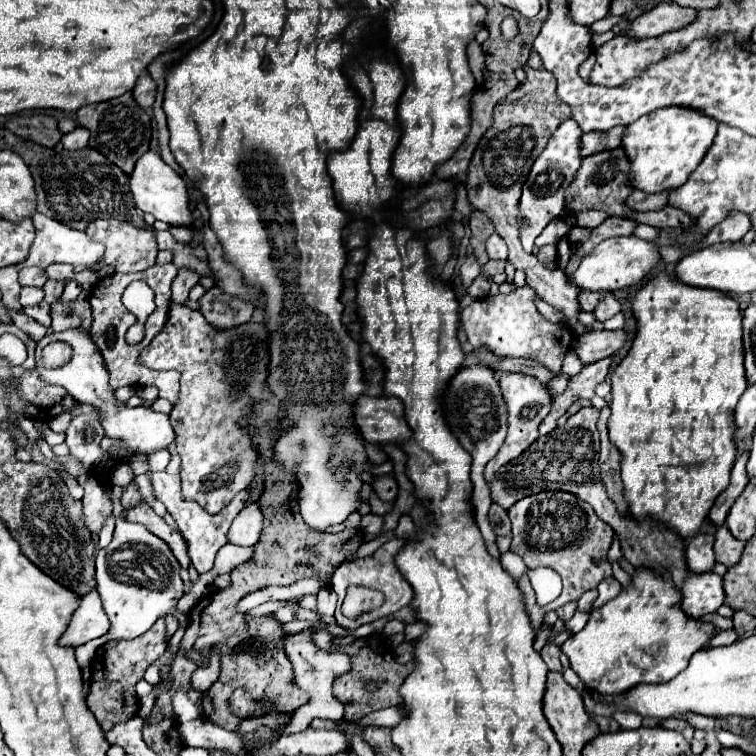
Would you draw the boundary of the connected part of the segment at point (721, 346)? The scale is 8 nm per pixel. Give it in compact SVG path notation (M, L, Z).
M664 273L652 277L632 299L632 309L638 319L638 333L634 337L634 343L628 351L628 355L622 359L622 363L614 369L612 373L612 403L610 403L610 419L608 419L608 433L610 433L610 443L614 443L622 455L620 461L620 475L622 475L622 485L624 485L624 499L628 503L630 515L634 521L644 521L652 519L658 523L666 523L668 529L678 533L684 539L694 537L700 531L700 525L708 517L708 511L712 509L716 497L728 487L730 483L730 471L736 461L736 423L734 423L734 409L740 399L740 395L746 391L748 381L744 375L744 353L742 353L742 315L738 303L718 291L710 289L696 289L680 283L674 277L668 277Z

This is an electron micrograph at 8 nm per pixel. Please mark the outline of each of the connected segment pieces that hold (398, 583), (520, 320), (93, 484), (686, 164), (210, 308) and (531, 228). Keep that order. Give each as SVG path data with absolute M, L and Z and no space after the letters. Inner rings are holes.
M392 539L392 541L384 543L374 555L364 557L364 559L356 559L356 561L344 561L344 563L340 563L340 565L334 569L332 579L330 579L330 585L332 585L332 589L334 589L336 595L338 595L338 609L336 609L336 623L338 623L338 625L348 627L348 629L356 629L356 627L360 627L360 625L364 625L364 623L370 623L370 621L378 619L378 617L392 615L392 613L396 613L398 609L402 609L402 607L406 607L406 605L412 603L414 591L412 591L410 583L400 575L396 563L394 563L394 555L396 555L404 545L406 545L404 539ZM350 585L360 585L360 587L368 587L368 589L382 591L382 593L386 595L386 603L384 603L380 609L376 609L376 611L372 611L372 613L368 613L368 615L362 615L360 619L348 619L348 617L342 615L340 605L342 605L342 601L344 601L346 587L350 587Z
M530 285L516 287L508 295L490 295L476 299L464 309L464 333L472 347L486 345L492 353L500 357L528 357L550 371L558 373L566 353L572 349L570 331L566 325L554 325L544 319L536 307L536 291Z
M80 475L78 483L84 487L84 497L82 497L84 523L90 529L90 533L96 535L100 533L106 519L112 517L112 501L108 499L104 487L98 483L96 477Z
M664 107L656 109L638 121L630 123L622 137L622 147L630 157L630 177L636 189L646 193L660 193L666 189L678 189L692 171L702 163L718 131L718 121L704 115L698 109L688 107Z
M218 287L208 289L200 297L198 303L200 303L200 313L204 315L204 319L216 329L230 329L240 323L246 323L254 309L252 303L230 297L218 291Z
M566 119L550 137L544 153L534 161L534 167L530 169L530 175L524 183L522 189L522 199L520 199L520 213L526 219L522 231L520 231L520 241L526 253L532 253L534 249L534 239L542 233L542 229L556 219L562 209L564 209L564 193L570 187L570 183L574 181L580 165L582 165L582 157L580 157L580 147L582 147L582 129L578 127L578 123L574 119Z

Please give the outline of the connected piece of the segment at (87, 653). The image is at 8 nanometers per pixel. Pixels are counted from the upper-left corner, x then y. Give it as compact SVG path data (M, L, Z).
M111 541L107 547L100 549L98 555L96 555L96 591L98 591L98 595L100 595L100 599L102 599L102 607L104 607L104 609L106 609L106 607L110 609L110 611L106 611L106 615L108 615L108 619L110 619L110 629L108 629L106 637L93 639L75 648L76 660L81 667L90 664L102 643L106 643L106 641L110 641L110 639L134 639L134 637L146 633L148 627L152 627L158 617L164 617L168 611L174 611L176 601L178 601L178 599L182 597L182 593L184 593L184 585L182 585L182 581L180 581L180 577L178 577L178 571L176 571L176 575L174 575L174 573L168 573L168 575L166 575L166 579L168 579L168 581L170 581L170 579L176 581L176 585L170 585L170 583L168 583L168 585L160 585L160 589L152 589L152 587L148 587L148 585L120 583L120 581L114 579L114 575L110 573L110 552L115 550L114 541Z

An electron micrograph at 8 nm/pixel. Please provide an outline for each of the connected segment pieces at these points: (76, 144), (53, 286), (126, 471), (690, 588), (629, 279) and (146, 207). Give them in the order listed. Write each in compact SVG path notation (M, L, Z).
M78 125L74 131L70 131L62 137L62 145L64 145L64 149L82 149L88 145L88 139L90 139L90 131L86 127Z
M48 279L48 281L46 281L46 285L44 285L44 293L46 293L46 297L44 297L44 299L46 299L48 303L58 301L58 297L60 297L60 293L62 293L64 285L66 285L66 283L62 283L62 281L52 281L52 279Z
M118 463L112 471L110 471L110 479L114 485L120 485L120 487L126 487L132 479L134 479L134 473L132 473L132 467L128 463Z
M690 573L682 589L682 611L690 617L702 617L714 613L724 603L722 577L706 573Z
M636 235L630 237L610 237L602 243L598 243L590 253L584 255L578 271L570 277L570 281L574 285L578 285L580 289L588 289L588 291L616 291L616 289L626 289L636 285L638 281L642 281L646 275L650 275L650 271L656 269L656 265L660 263L660 253L656 243L652 241L644 241Z
M146 151L134 165L134 171L130 175L130 191L132 197L144 213L152 213L156 219L166 221L168 225L190 225L192 215L188 211L188 193L186 193L186 183L184 179L168 167L162 157L154 151Z

